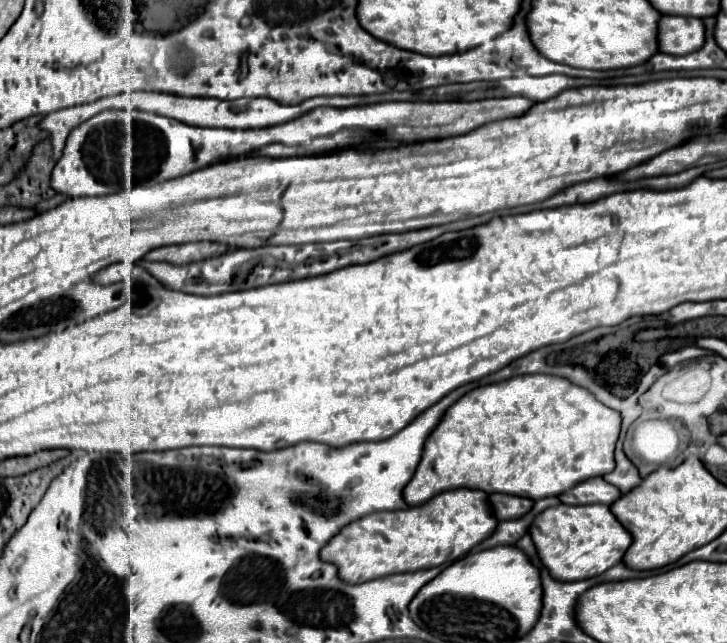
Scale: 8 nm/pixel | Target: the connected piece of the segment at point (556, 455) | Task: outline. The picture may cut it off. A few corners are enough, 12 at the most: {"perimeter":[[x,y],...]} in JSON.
{"perimeter":[[558,376],[474,388],[404,488],[540,500],[614,470],[622,416]]}

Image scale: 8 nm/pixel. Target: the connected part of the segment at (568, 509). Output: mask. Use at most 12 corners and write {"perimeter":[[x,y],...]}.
{"perimeter":[[606,504],[554,506],[530,536],[556,580],[622,562],[630,532]]}

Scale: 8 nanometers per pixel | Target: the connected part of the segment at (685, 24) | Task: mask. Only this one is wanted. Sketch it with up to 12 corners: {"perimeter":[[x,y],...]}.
{"perimeter":[[662,16],[660,50],[690,54],[706,42],[702,20]]}

